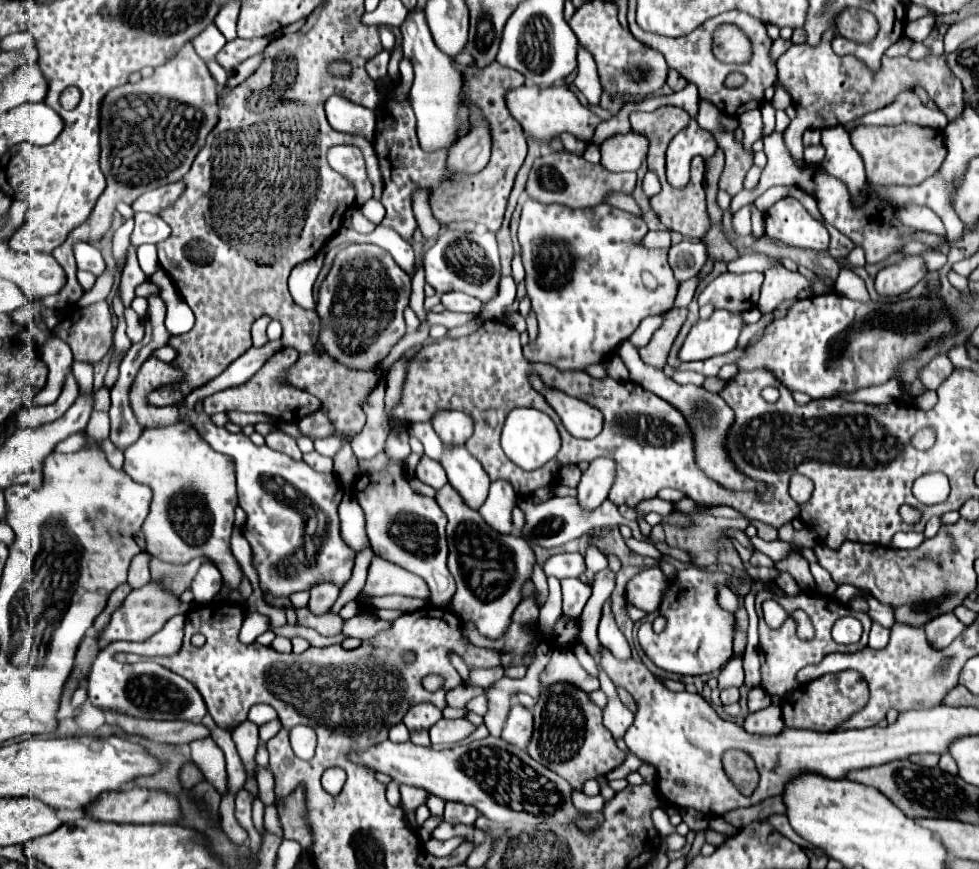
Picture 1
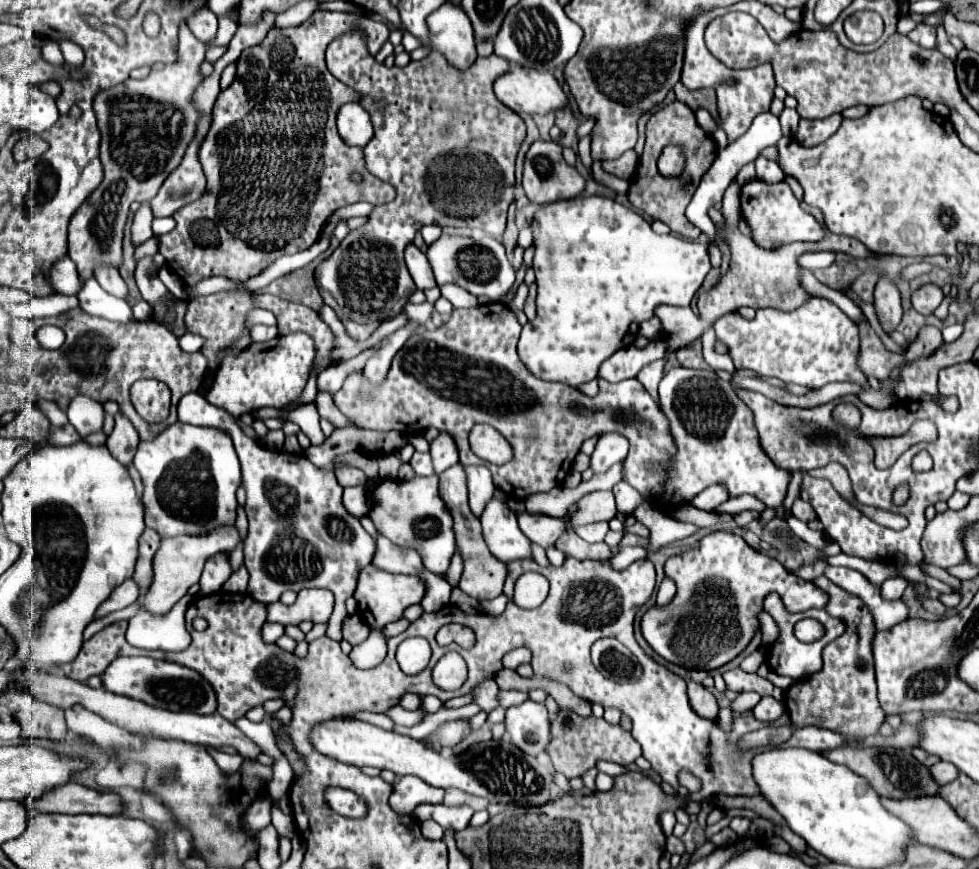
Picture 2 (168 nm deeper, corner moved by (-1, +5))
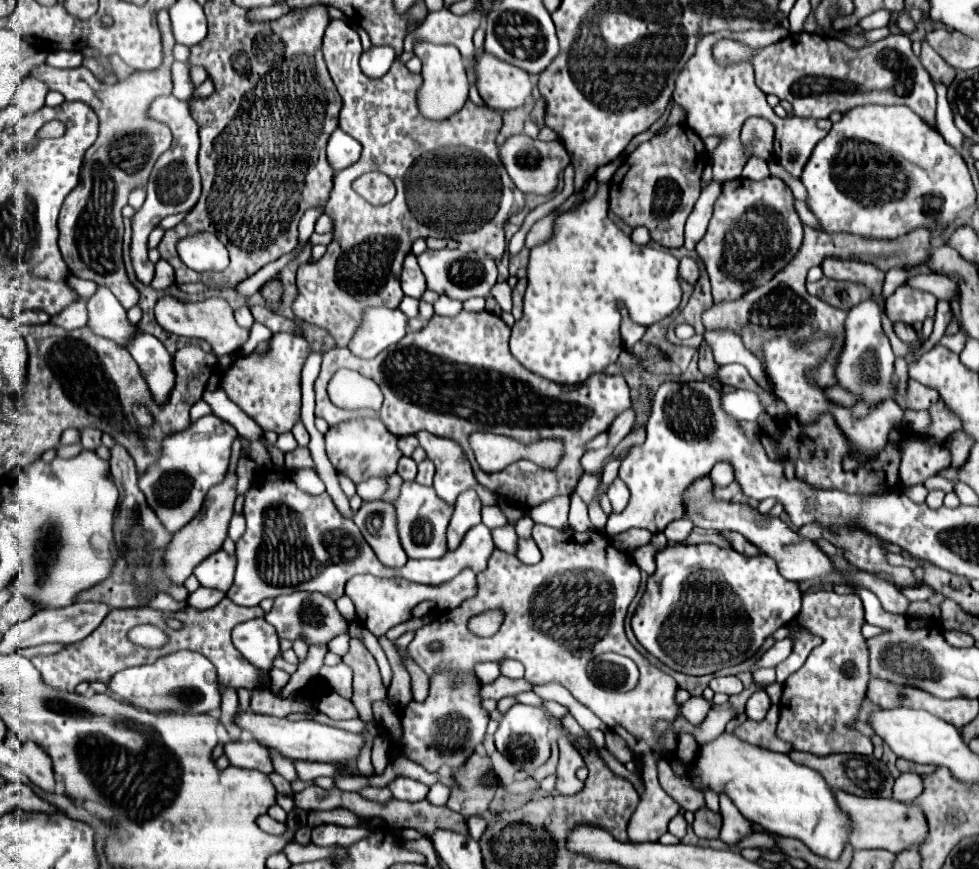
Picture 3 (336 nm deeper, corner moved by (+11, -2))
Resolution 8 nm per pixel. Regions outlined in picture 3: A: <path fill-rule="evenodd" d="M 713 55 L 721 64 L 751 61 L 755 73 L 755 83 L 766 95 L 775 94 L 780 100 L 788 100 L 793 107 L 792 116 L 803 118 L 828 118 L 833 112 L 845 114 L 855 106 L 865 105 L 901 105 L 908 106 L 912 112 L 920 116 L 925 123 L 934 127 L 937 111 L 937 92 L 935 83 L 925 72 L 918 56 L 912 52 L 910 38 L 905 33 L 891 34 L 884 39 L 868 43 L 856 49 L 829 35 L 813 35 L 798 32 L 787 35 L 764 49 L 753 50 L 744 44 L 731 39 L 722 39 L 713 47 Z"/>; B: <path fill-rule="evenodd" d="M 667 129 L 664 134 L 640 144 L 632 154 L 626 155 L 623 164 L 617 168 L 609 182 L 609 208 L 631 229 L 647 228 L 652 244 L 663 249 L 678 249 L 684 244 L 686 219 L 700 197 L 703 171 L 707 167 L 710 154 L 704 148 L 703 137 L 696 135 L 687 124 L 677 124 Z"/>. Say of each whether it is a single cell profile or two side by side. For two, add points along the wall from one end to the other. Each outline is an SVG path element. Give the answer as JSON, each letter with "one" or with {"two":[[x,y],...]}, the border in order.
{"A":"one","B":"one"}

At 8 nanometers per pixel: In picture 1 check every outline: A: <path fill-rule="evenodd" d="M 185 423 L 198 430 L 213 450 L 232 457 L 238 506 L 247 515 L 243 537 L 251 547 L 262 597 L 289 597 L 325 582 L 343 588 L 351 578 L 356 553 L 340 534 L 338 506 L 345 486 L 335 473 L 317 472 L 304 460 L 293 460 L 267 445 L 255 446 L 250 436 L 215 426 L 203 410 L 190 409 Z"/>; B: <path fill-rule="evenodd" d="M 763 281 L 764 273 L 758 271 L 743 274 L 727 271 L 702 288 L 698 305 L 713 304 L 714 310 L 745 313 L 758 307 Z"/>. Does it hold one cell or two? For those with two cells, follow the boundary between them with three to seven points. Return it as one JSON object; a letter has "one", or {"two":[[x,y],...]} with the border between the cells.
{"A":"one","B":"one"}

